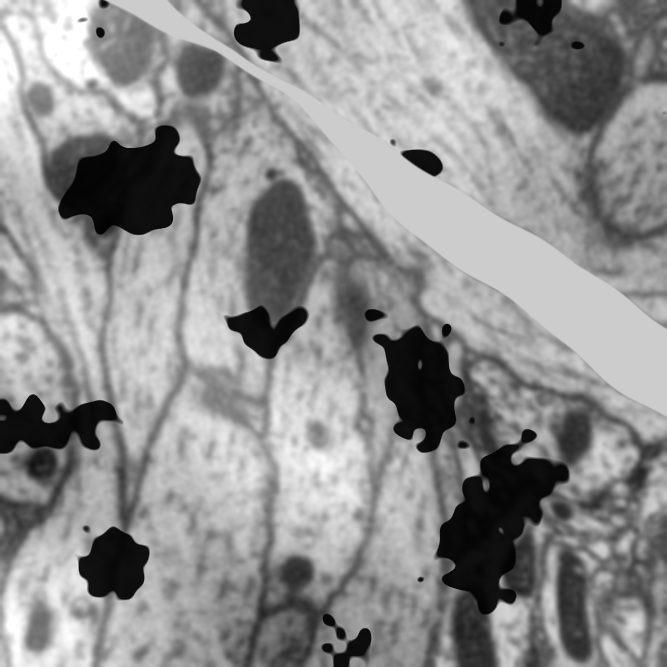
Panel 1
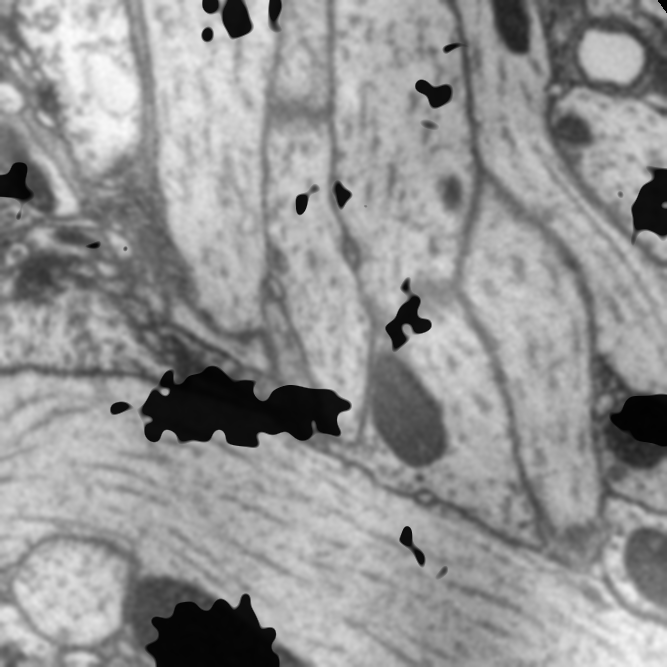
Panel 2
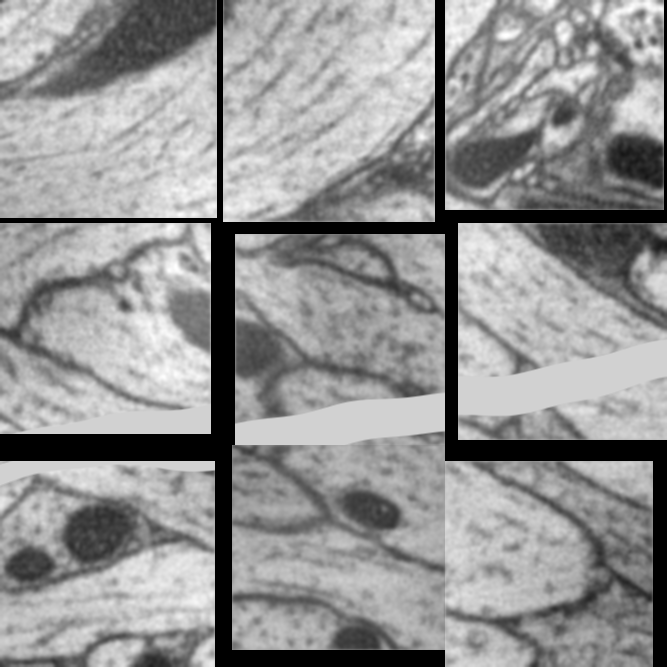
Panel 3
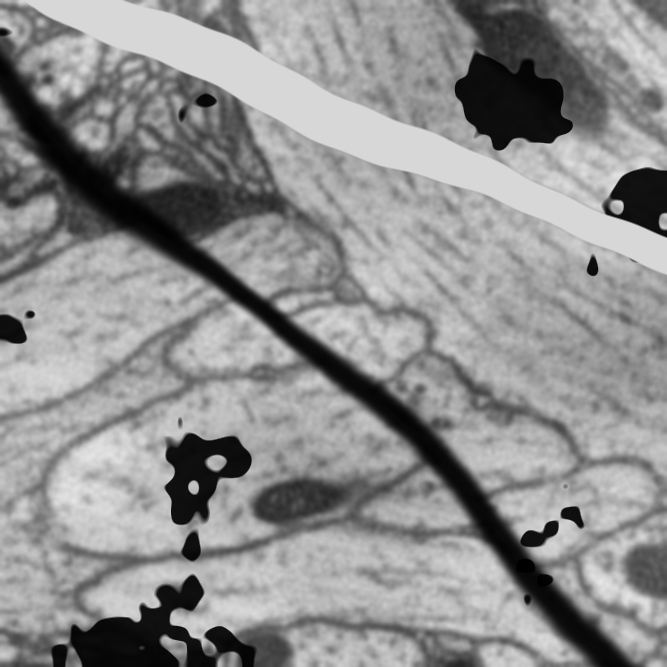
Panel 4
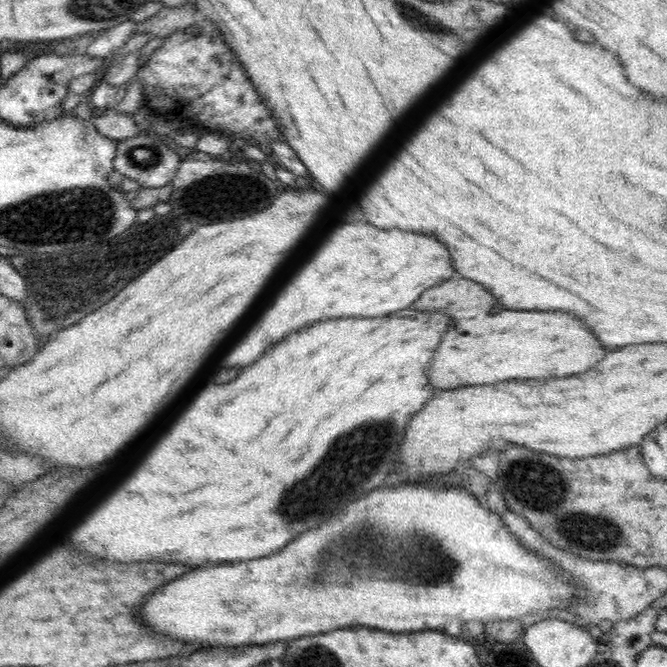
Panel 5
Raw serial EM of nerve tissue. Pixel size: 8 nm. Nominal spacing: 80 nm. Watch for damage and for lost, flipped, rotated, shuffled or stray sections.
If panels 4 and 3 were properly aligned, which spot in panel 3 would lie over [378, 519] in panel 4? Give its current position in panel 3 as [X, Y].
[283, 509]

